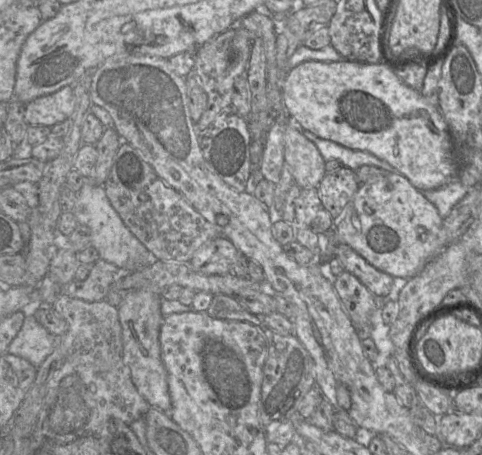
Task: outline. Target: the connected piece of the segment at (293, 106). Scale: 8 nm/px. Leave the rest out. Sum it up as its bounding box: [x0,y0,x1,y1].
[281,61,458,191]

